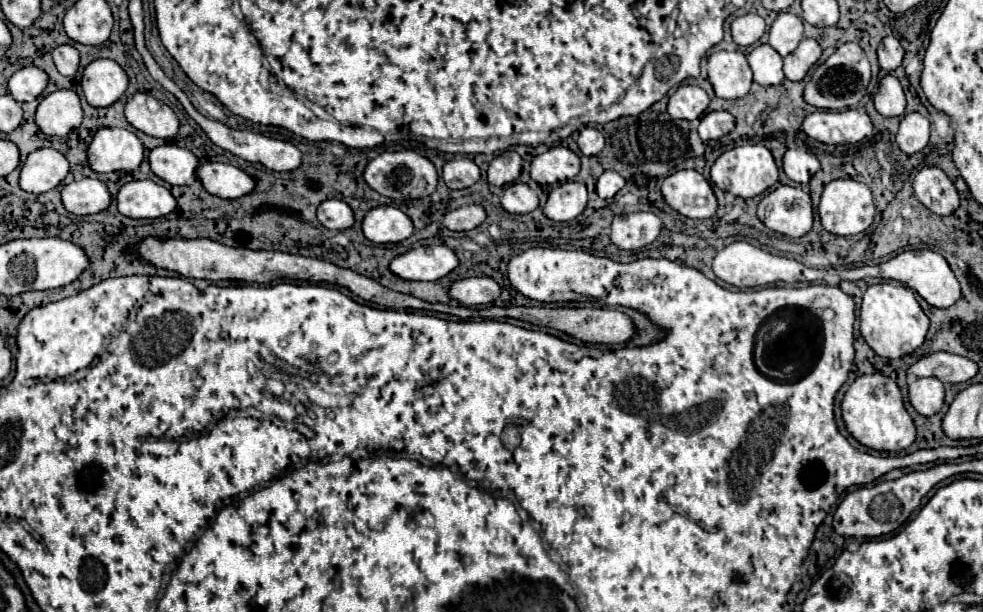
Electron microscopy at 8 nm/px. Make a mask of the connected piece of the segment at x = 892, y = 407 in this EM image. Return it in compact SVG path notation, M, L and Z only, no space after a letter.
M872 374L872 376L860 376L856 378L850 388L844 394L844 400L840 404L842 408L842 420L846 424L846 430L864 446L878 450L878 452L898 452L908 448L916 438L916 428L910 418L910 414L904 408L902 394L894 380Z

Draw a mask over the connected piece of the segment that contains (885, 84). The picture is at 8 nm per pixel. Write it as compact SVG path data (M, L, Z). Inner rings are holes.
M884 76L878 86L878 94L874 96L874 106L882 116L902 116L906 108L906 98L902 84L892 76Z

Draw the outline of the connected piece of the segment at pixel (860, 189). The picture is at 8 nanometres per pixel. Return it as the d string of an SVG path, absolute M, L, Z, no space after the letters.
M832 180L830 184L826 184L822 198L820 198L820 206L818 206L818 214L822 220L822 226L836 236L852 236L852 234L860 234L864 232L876 216L876 206L874 206L874 198L870 188L864 182L856 182L856 180Z

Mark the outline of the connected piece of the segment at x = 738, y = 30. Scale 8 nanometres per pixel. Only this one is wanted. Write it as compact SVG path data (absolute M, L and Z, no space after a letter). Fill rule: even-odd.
M744 14L744 16L738 16L734 22L732 22L732 38L738 46L752 46L756 44L762 34L766 32L766 24L764 24L764 18L758 16L758 14Z

